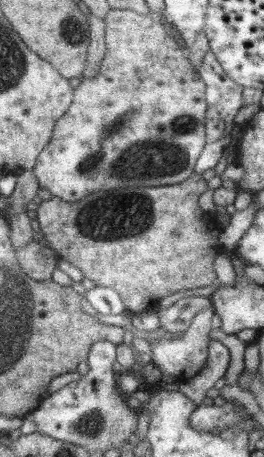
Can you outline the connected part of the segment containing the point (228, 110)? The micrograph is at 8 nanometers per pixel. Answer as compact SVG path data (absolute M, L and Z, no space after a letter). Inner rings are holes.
M210 50L203 59L202 67L198 73L206 84L205 100L207 102L206 114L206 145L201 151L194 166L194 173L202 173L217 166L223 154L227 154L226 148L231 144L231 130L235 126L235 115L242 107L243 88L235 82L221 66L217 57Z

